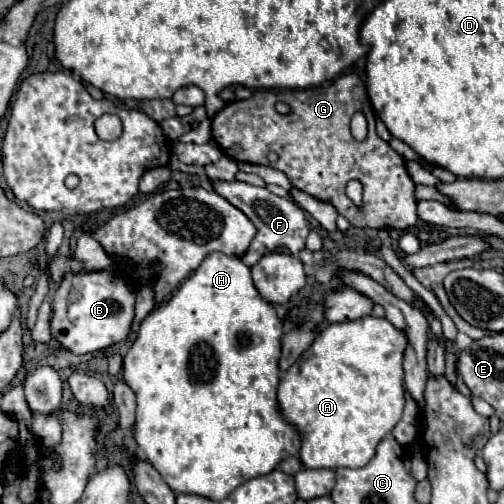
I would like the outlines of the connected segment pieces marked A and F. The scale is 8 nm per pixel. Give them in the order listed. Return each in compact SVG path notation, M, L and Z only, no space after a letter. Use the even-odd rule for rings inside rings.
M365 316L323 328L313 346L309 346L285 372L277 390L279 410L283 420L295 426L301 436L299 458L305 468L363 468L375 456L377 444L393 430L403 414L403 348L405 336L395 330L391 322L377 316Z
M215 182L213 190L217 194L221 194L225 200L229 200L233 206L237 206L247 218L251 218L251 222L257 228L257 236L253 238L249 250L245 252L245 256L241 258L247 266L255 266L255 262L261 260L261 256L275 252L277 248L287 248L293 256L297 256L303 248L305 248L305 240L309 234L309 224L305 218L305 212L291 200L291 198L281 198L271 194L267 188L259 188L259 186L251 186L245 182Z

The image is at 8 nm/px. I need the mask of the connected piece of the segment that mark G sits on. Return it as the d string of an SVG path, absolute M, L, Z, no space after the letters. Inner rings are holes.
M355 72L341 74L333 82L327 82L317 88L307 88L307 90L255 90L251 98L247 100L235 100L225 104L213 118L211 118L211 134L213 140L223 148L223 152L237 160L237 162L251 162L251 164L263 164L271 166L275 170L281 170L287 174L291 184L319 200L329 200L341 216L345 216L353 226L361 228L397 228L405 230L417 224L417 198L415 198L415 184L411 176L407 174L405 160L397 156L397 152L389 146L389 142L381 140L375 132L375 116L367 116L369 122L369 134L365 140L355 140L349 130L349 120L355 112L365 110L367 102L367 92L365 84ZM277 102L285 102L291 112L289 114L279 114L275 110ZM267 152L277 152L279 160L269 162ZM357 178L363 184L363 204L355 206L347 196L345 196L345 184Z

